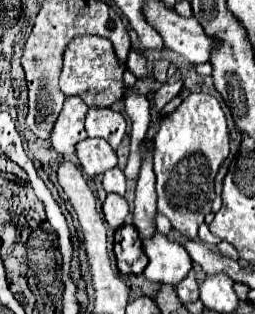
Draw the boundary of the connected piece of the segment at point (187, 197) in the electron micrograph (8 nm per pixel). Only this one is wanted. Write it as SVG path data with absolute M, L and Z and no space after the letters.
M192 93L180 107L160 119L152 139L152 165L156 173L158 213L170 219L173 229L188 239L197 236L206 211L214 201L214 179L220 165L230 155L230 135L226 115L216 97L208 93Z

